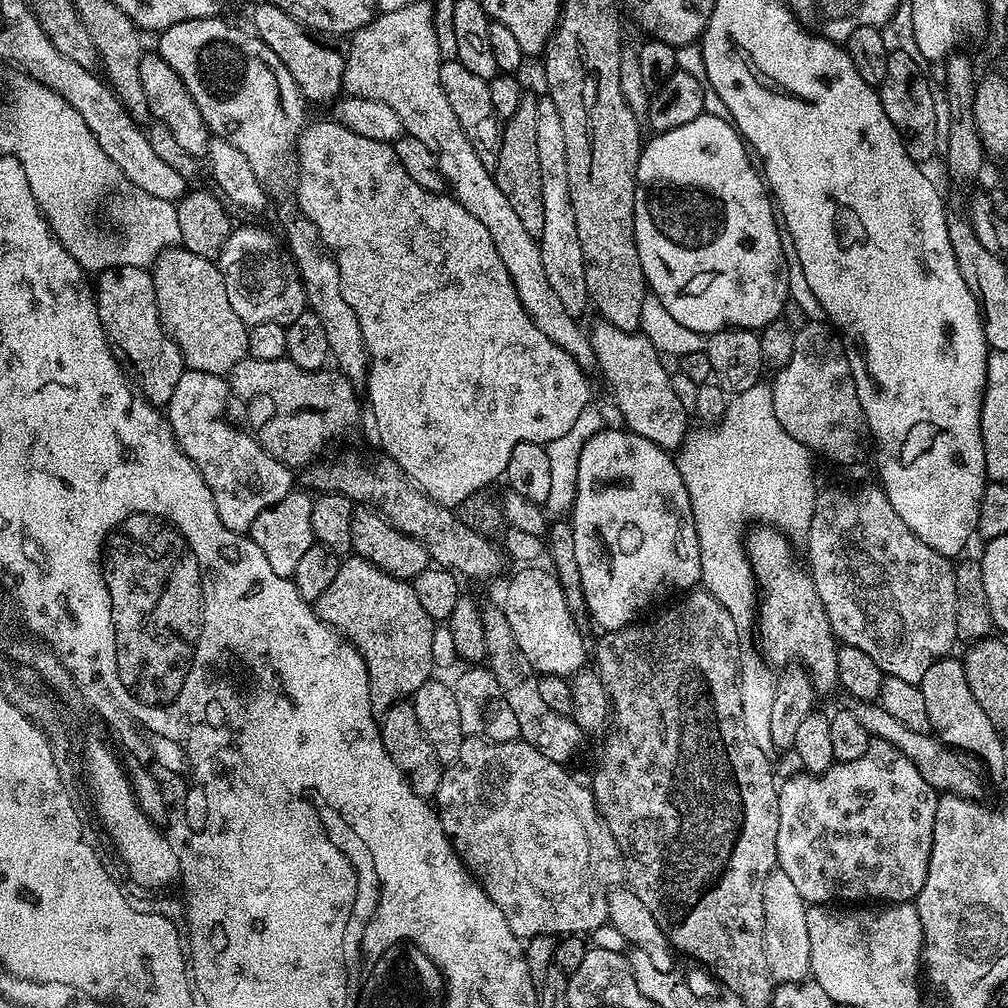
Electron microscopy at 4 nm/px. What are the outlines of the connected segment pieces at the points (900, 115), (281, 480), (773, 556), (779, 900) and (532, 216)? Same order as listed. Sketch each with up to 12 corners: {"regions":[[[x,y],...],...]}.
{"regions":[[[889,51],[878,91],[906,154],[936,152],[936,96],[909,52]],[[186,370],[166,415],[222,526],[247,533],[294,472],[226,415],[225,377]],[[753,527],[759,651],[817,693],[840,684],[838,641],[781,529]],[[785,872],[762,882],[764,953],[773,981],[809,979],[802,894]],[[535,95],[503,121],[494,175],[525,230],[542,230]]]}

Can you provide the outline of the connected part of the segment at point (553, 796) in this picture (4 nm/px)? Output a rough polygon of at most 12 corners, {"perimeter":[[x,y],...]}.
{"perimeter":[[465,739],[442,830],[517,938],[591,934],[625,879],[591,787]]}

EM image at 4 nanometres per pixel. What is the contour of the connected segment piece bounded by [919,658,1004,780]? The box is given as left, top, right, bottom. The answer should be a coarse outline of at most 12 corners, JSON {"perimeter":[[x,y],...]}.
{"perimeter":[[959,659],[935,660],[919,686],[935,737],[1004,776],[1002,733]]}

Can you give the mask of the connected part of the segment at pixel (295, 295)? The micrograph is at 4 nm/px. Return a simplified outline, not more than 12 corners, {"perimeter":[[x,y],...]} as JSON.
{"perimeter":[[233,227],[218,257],[234,314],[286,326],[306,310],[281,237]]}

